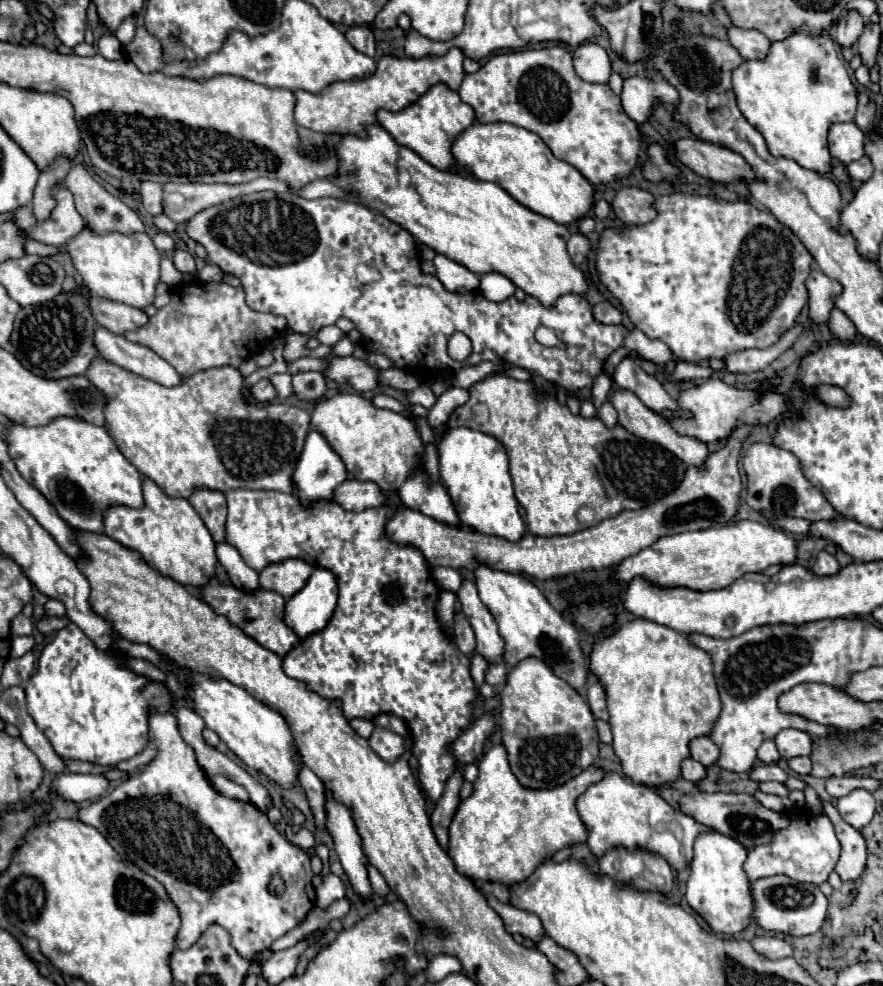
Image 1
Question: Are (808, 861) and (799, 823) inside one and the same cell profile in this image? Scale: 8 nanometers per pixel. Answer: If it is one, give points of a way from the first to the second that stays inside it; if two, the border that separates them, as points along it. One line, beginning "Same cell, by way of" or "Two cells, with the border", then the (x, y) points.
Same cell, by way of (807, 861)

